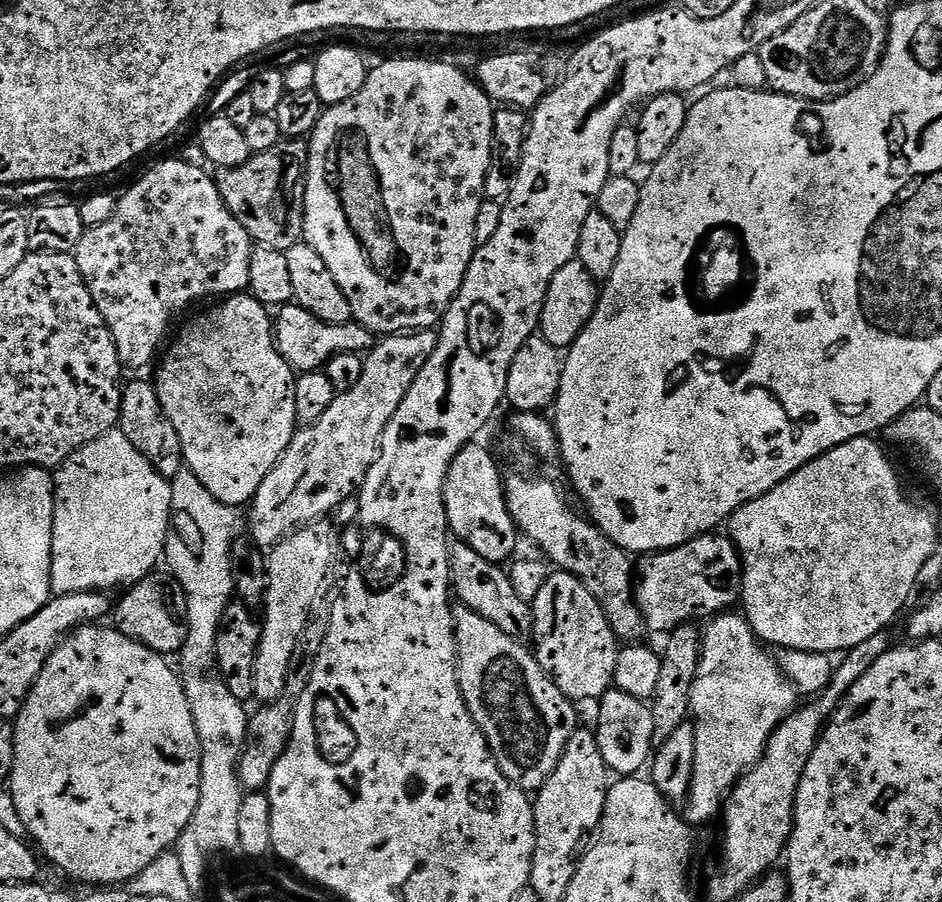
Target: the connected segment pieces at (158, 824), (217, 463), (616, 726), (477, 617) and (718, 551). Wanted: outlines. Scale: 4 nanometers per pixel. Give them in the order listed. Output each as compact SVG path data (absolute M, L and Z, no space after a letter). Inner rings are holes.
M99 623L86 624L83 628L78 628L75 632L71 632L68 637L56 647L54 654L50 656L46 662L46 666L42 668L42 674L38 674L38 682L34 682L34 686L22 706L22 710L14 721L14 727L16 729L16 757L14 758L14 766L12 767L10 795L14 806L18 810L19 823L27 828L28 835L34 842L34 839L36 839L37 844L44 850L45 854L48 855L48 860L54 867L61 868L72 880L81 880L84 884L92 884L88 886L124 886L128 881L134 879L136 875L146 870L161 854L169 851L169 849L175 845L176 841L180 839L182 830L186 830L190 818L194 818L194 810L200 801L200 775L202 774L202 766L200 765L200 739L198 738L198 730L194 726L194 714L190 710L190 702L186 698L183 679L179 671L177 671L173 665L172 668L168 665L169 657L150 650L130 638L126 638L126 634L122 634L115 626L108 626L108 628L100 627L104 626L101 626Z
M233 294L221 299L217 304L220 304L217 308L202 313L197 320L190 321L180 333L178 333L179 331L175 333L176 341L174 341L174 336L171 343L167 345L166 351L159 361L160 369L157 370L156 376L154 375L154 383L166 418L170 418L174 430L178 430L178 438L182 438L182 450L187 471L194 473L198 482L202 482L202 486L206 486L206 490L210 490L210 494L214 494L214 498L218 498L218 502L241 506L240 504L247 505L256 497L258 486L262 486L262 482L266 482L266 474L270 474L270 470L274 470L274 466L282 458L282 454L286 454L290 442L296 436L298 425L294 406L294 390L296 389L297 373L286 362L286 358L282 358L282 354L276 348L274 320L269 309L262 302L256 300L251 294Z
M610 690L598 701L600 717L594 723L594 731L598 738L598 750L602 750L602 758L606 758L609 773L620 778L632 778L640 767L649 763L654 752L654 718L652 709L645 701L630 698L630 694Z
M461 607L456 618L456 655L460 692L482 730L502 774L523 792L535 793L550 778L566 742L578 727L577 705L553 682L523 643L498 630L482 614Z
M731 535L696 536L677 548L653 552L639 561L636 601L642 610L647 631L670 634L675 628L695 621L695 616L715 617L741 603L744 595L744 564Z

